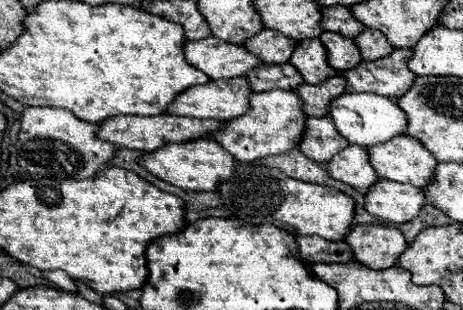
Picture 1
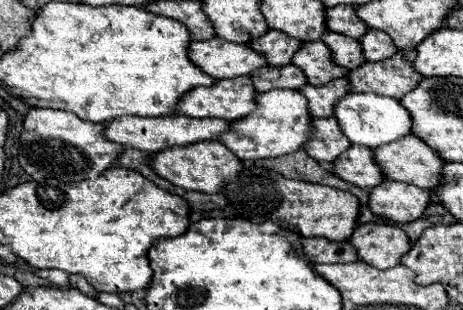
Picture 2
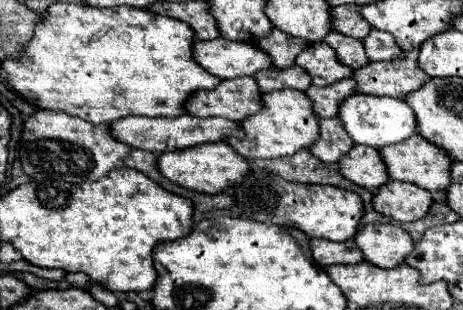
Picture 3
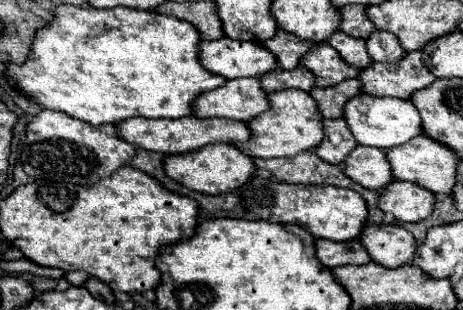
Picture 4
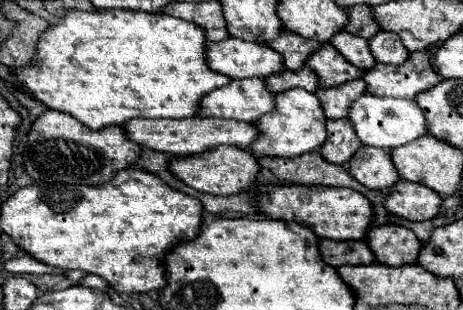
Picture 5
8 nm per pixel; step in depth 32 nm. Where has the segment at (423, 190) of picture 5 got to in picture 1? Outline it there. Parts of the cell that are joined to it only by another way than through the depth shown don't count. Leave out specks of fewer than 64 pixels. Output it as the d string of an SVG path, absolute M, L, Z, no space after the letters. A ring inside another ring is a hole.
M378 180L366 194L366 210L392 224L414 220L424 204L426 200L420 188L392 180Z

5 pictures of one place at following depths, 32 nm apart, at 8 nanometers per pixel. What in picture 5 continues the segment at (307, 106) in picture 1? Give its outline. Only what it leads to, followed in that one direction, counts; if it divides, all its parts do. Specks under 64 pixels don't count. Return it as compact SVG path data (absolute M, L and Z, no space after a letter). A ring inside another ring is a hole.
M352 80L338 88L328 88L328 90L320 88L320 90L316 90L316 94L320 96L326 116L340 120L340 118L348 116L348 108L350 108L352 100L358 100L360 96L368 94L368 86L364 84L364 80Z

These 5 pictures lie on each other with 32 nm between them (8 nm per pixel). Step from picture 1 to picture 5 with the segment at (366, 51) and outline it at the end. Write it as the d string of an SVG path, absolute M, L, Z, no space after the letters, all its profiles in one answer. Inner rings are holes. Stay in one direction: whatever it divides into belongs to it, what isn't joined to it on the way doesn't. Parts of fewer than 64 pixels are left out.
M380 30L370 40L370 48L374 58L384 64L402 64L410 56L402 40L396 36L396 32L386 32L386 30Z

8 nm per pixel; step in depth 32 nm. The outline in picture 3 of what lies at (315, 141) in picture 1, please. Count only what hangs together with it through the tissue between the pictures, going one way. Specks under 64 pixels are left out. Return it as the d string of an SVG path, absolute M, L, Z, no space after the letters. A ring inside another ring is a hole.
M328 118L320 120L320 140L310 146L310 152L324 160L326 164L338 164L340 156L344 152L352 150L352 138L348 132L344 132L344 124L340 124L340 118Z

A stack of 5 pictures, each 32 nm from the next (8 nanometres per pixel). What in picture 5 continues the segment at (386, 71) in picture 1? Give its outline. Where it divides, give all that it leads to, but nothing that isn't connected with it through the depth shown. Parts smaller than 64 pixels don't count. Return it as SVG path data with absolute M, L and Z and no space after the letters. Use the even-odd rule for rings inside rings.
M428 50L412 52L410 58L400 64L376 64L372 70L364 74L364 82L368 84L368 92L374 96L390 96L390 98L416 98L420 92L434 88L444 80L432 68L432 58Z

